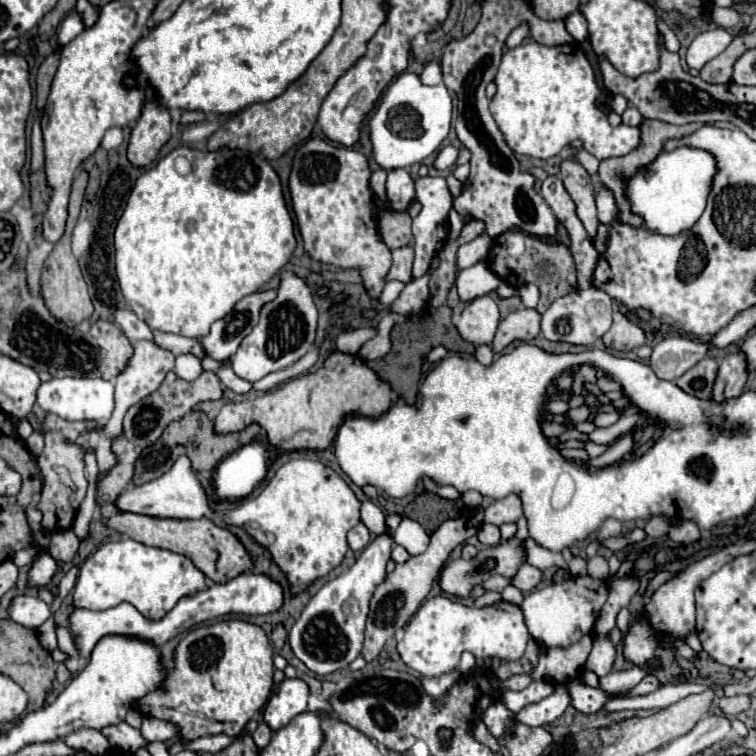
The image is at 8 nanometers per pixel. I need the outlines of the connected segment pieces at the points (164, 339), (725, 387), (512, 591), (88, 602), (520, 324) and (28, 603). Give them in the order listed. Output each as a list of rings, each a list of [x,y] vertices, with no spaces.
[[[154,331],[154,341],[172,351],[174,355],[182,355],[182,353],[192,353],[196,355],[198,359],[204,359],[204,349],[200,349],[200,341],[198,339],[188,339],[188,337],[182,337],[182,335],[172,335],[172,333],[160,333],[160,331]]]
[[[730,353],[726,359],[720,361],[718,377],[712,389],[714,401],[726,401],[732,397],[738,397],[744,389],[748,371],[746,371],[746,359],[742,353]]]
[[[511,583],[502,591],[502,599],[504,601],[520,606],[523,601],[522,592],[514,587]]]
[[[121,535],[119,541],[104,542],[92,557],[84,561],[74,587],[74,603],[78,609],[90,611],[104,611],[120,603],[130,603],[144,613],[144,617],[156,619],[164,617],[168,609],[174,609],[180,597],[200,593],[200,589],[208,589],[208,581],[192,559],[172,551],[146,547]]]
[[[520,309],[502,319],[492,351],[502,351],[514,341],[532,341],[540,333],[540,315],[534,309]]]
[[[16,597],[10,605],[10,619],[28,629],[38,629],[50,617],[50,605],[38,597]]]

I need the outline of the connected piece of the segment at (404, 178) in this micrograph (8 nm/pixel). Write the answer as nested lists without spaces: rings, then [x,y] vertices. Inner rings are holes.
[[[406,169],[388,171],[386,191],[388,191],[388,205],[394,211],[406,211],[416,197],[414,181]]]

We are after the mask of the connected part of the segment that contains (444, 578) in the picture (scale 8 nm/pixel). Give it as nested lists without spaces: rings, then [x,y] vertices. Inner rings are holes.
[[[500,543],[496,547],[488,547],[478,551],[478,555],[474,559],[454,559],[450,563],[446,563],[440,573],[438,573],[438,585],[440,591],[452,597],[460,597],[460,599],[468,599],[472,589],[482,585],[482,581],[486,581],[492,575],[504,575],[504,577],[512,577],[516,573],[516,569],[524,563],[524,551],[518,547],[506,547],[506,543]]]

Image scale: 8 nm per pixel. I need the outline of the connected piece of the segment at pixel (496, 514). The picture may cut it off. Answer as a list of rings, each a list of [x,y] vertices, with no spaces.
[[[512,493],[512,495],[488,505],[484,511],[484,521],[494,523],[494,525],[502,525],[502,523],[518,521],[522,515],[524,515],[522,501],[520,501],[520,497],[516,497],[516,493]]]

